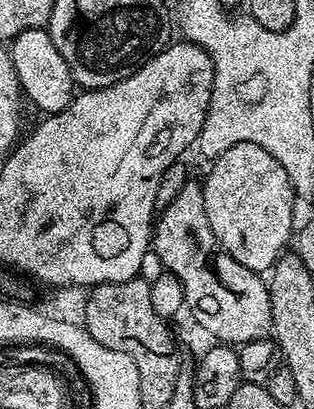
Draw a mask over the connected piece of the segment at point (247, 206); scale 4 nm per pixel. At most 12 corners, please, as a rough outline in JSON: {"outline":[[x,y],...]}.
{"outline":[[234,144],[202,178],[227,254],[271,271],[294,238],[286,168]]}

